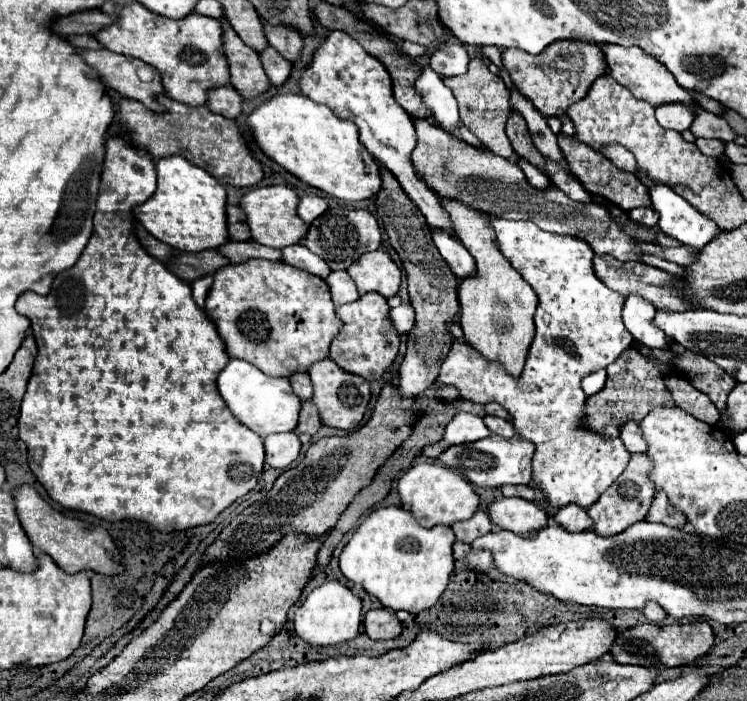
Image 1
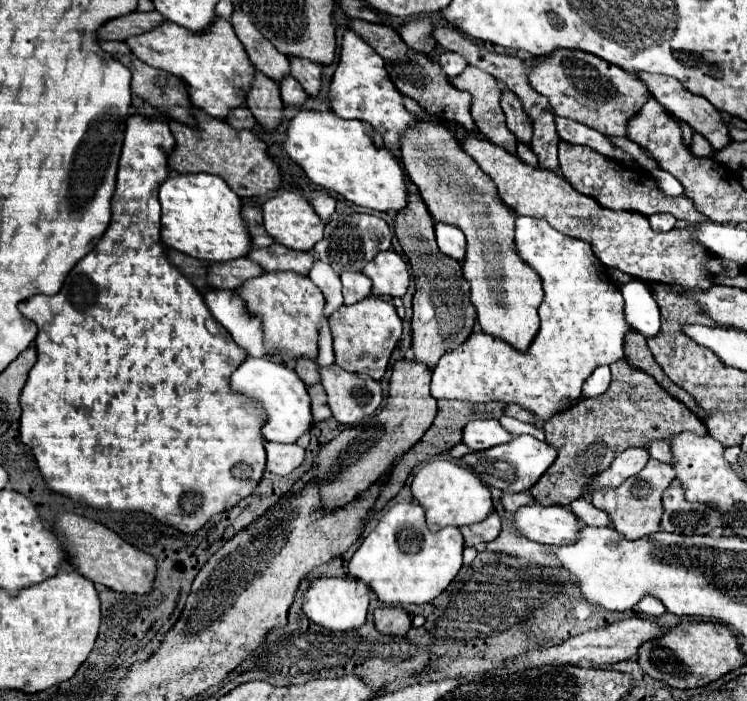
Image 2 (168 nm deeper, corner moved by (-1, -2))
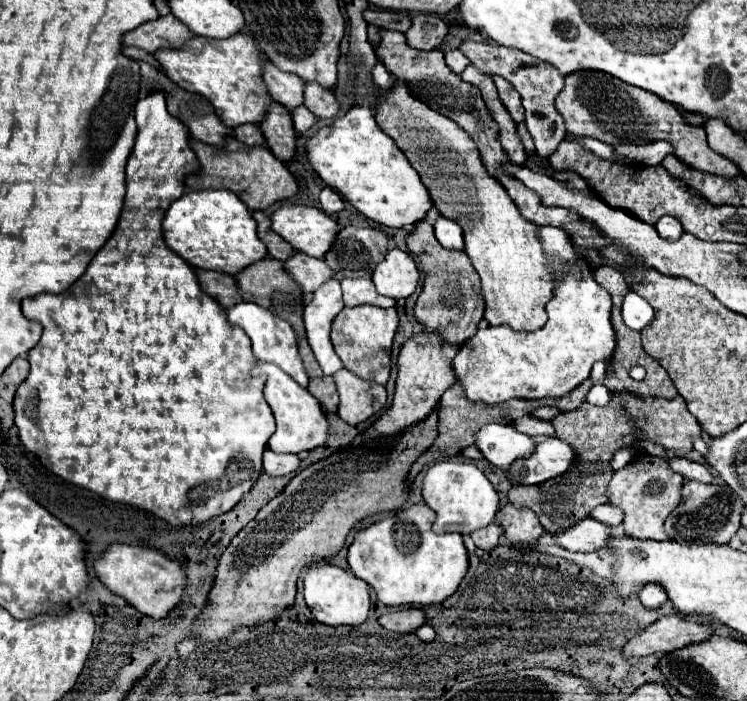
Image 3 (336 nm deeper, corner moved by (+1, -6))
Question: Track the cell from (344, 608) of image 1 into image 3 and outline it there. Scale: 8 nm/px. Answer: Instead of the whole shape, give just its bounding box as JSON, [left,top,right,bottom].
[305,563,369,625]

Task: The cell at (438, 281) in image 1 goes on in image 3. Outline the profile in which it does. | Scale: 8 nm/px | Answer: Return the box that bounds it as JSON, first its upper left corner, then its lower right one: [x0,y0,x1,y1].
[407,221,485,343]

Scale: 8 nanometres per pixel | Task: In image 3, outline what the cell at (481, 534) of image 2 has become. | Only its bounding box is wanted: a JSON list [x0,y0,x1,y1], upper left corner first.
[471,523,503,551]

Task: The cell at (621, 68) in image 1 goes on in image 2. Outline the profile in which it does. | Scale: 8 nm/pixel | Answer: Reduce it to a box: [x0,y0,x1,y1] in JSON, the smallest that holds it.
[635,71,731,149]

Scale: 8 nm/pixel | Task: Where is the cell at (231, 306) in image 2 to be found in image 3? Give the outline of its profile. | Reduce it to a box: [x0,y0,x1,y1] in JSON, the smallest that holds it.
[227,303,309,387]

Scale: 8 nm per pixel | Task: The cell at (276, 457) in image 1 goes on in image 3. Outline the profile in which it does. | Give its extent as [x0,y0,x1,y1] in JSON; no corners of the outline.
[263,449,301,477]

